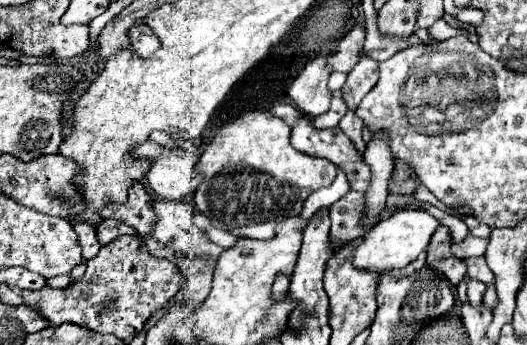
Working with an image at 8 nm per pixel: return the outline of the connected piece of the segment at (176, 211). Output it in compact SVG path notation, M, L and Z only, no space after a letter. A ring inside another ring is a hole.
M154 201L152 211L158 221L154 223L152 237L170 247L176 253L184 255L202 255L212 253L216 261L222 253L222 247L210 243L206 235L192 223L194 207L186 201Z

